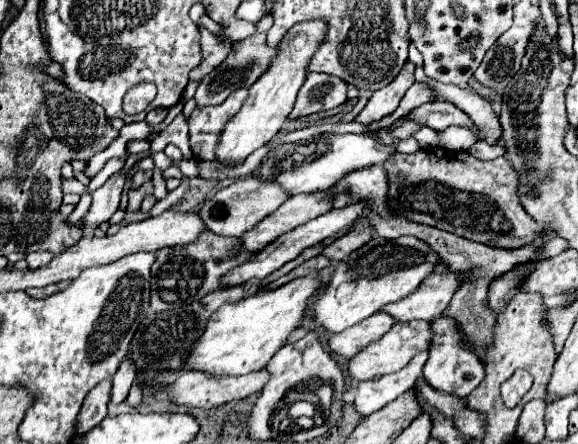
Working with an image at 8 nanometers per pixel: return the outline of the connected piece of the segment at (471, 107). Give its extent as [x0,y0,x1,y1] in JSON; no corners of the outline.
[416,68,502,144]

